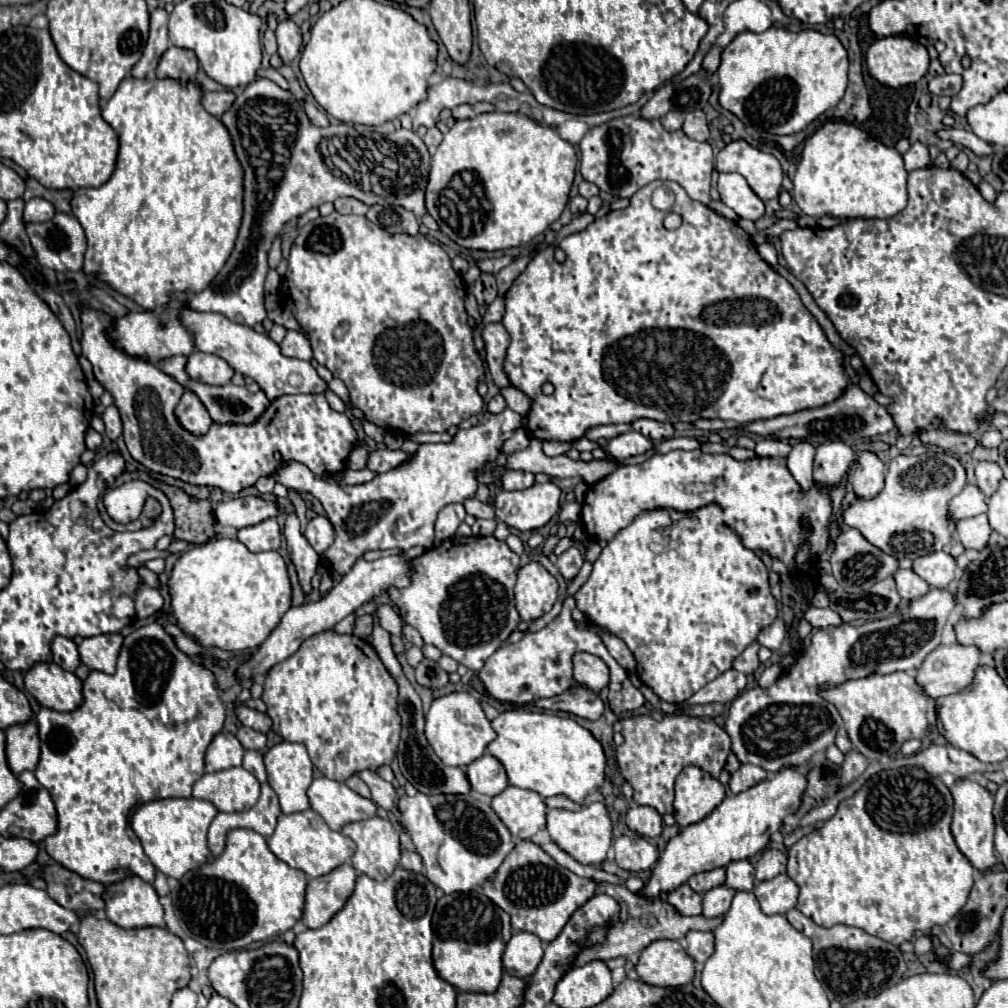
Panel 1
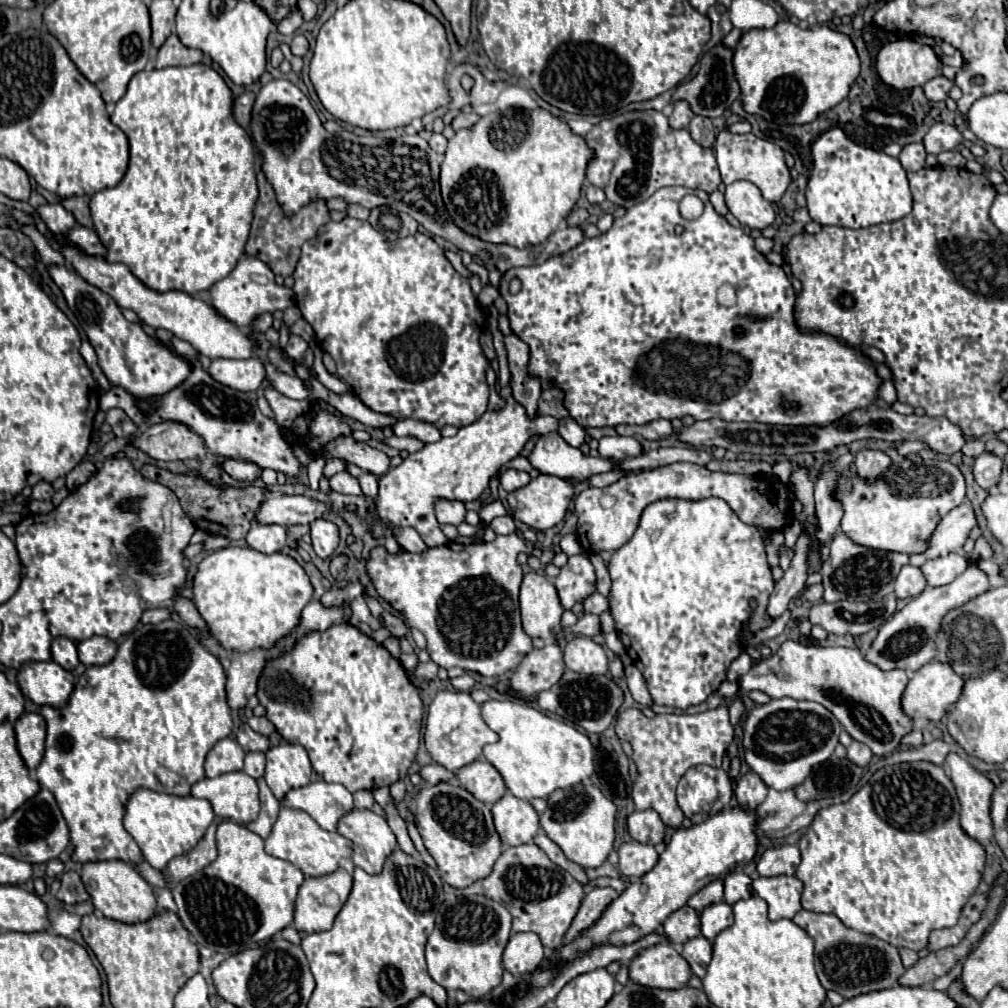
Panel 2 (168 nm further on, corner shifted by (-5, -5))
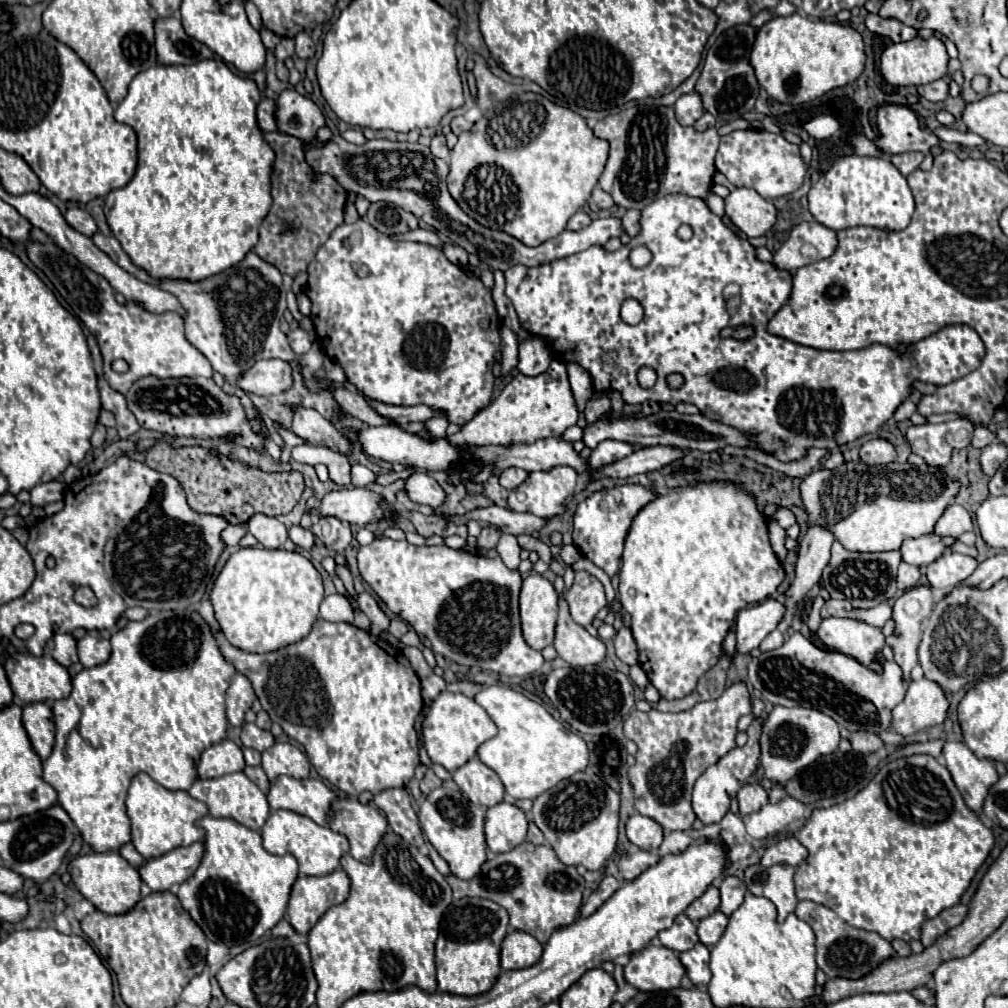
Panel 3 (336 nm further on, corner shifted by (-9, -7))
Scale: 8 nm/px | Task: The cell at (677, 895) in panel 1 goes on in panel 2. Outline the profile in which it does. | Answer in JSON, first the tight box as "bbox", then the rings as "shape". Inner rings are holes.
{"bbox":[663,906,699,944],"shape":[[[689,906],[679,908],[663,922],[663,936],[671,944],[685,944],[687,940],[699,936],[699,914]]]}

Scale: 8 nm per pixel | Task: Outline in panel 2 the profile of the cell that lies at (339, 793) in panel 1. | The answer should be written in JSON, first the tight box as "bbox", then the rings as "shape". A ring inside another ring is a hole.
{"bbox":[281,780,353,832],"shape":[[[317,780],[309,782],[307,786],[289,790],[281,798],[281,806],[299,808],[307,812],[323,830],[335,832],[339,818],[353,808],[353,796],[341,784]]]}

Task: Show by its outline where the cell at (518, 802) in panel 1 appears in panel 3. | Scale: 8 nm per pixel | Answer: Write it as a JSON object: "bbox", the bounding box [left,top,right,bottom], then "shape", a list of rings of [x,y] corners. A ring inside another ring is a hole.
{"bbox":[485,802,529,854],"shape":[[[499,802],[485,814],[487,848],[493,854],[509,852],[525,842],[529,820],[513,802]]]}

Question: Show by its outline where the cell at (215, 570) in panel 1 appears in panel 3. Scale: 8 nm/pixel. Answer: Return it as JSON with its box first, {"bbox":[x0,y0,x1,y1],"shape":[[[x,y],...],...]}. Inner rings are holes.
{"bbox":[211,548,323,652],"shape":[[[241,548],[225,562],[211,590],[215,618],[225,638],[245,652],[273,652],[305,638],[319,616],[323,582],[315,566],[297,552]]]}

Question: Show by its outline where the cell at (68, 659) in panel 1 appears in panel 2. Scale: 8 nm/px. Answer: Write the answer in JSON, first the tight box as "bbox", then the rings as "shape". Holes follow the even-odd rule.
{"bbox":[51,636,79,670],"shape":[[[59,636],[59,638],[53,638],[51,642],[51,656],[57,664],[61,664],[65,670],[73,670],[77,664],[79,664],[79,658],[77,658],[77,648],[75,648],[75,642],[65,638],[65,636]]]}

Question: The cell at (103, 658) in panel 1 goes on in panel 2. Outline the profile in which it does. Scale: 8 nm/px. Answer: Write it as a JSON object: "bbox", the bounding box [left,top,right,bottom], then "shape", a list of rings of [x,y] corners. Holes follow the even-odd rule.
{"bbox":[77,636,117,666],"shape":[[[91,636],[91,638],[77,644],[79,660],[85,666],[111,662],[111,658],[115,656],[115,650],[117,650],[117,642],[113,642],[109,638],[103,638],[103,636]]]}

